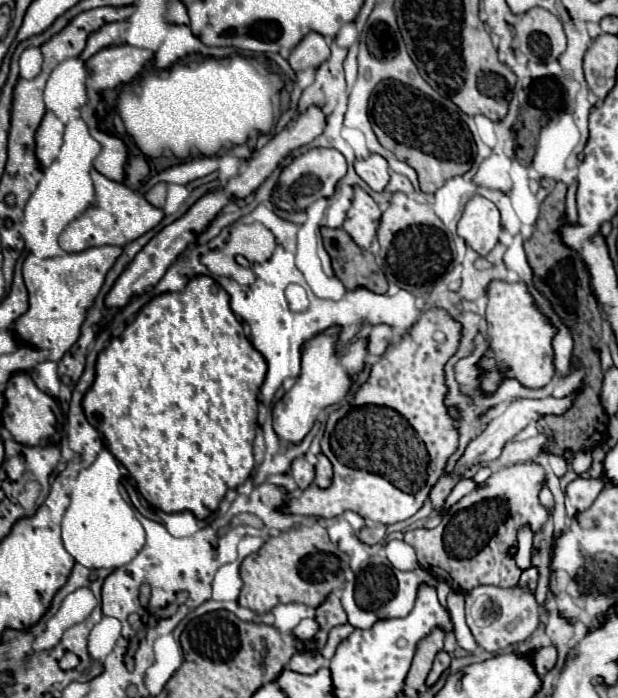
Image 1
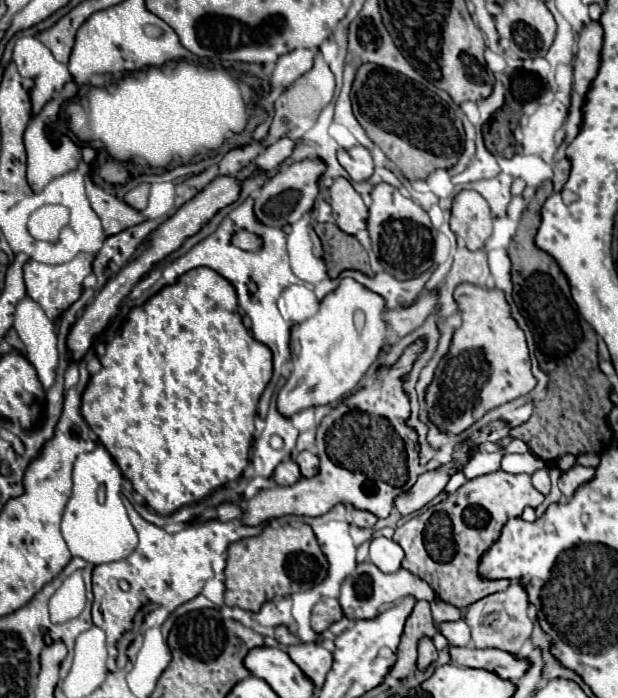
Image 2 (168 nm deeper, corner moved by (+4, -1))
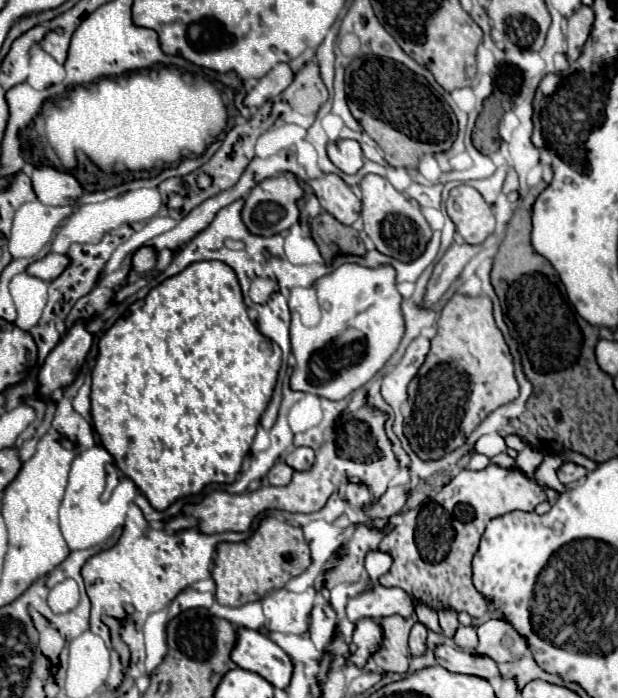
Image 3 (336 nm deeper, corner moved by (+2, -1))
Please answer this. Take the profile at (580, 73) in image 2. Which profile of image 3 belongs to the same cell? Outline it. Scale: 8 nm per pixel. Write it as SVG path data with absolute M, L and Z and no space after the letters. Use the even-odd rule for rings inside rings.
M582 6L580 10L574 12L574 16L568 18L568 58L578 60L580 50L586 44L590 32L592 32L592 22L594 22L594 12L588 6Z

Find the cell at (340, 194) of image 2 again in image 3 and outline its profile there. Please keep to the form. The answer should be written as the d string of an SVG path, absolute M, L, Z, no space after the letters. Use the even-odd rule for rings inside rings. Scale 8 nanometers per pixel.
M324 174L322 178L310 180L322 208L330 212L336 220L352 226L360 218L362 202L354 196L350 186L336 174Z

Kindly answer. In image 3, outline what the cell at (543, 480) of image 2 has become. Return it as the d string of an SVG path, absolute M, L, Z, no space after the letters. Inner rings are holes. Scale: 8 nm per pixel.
M526 446L526 448L518 454L518 458L516 458L516 466L518 466L524 474L532 476L532 474L538 470L538 466L542 464L542 458L544 458L544 454L540 454L540 450L536 450L536 448L532 448L532 446Z

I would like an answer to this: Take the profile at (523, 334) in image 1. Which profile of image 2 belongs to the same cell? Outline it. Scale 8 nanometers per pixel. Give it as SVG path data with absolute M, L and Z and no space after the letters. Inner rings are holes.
M460 284L454 290L454 300L458 304L462 324L456 328L450 350L440 360L440 364L434 372L434 380L428 384L426 396L424 396L430 424L438 426L442 434L464 432L492 408L498 408L506 402L526 396L536 386L536 378L530 372L530 356L528 356L526 338L524 338L522 330L518 330L518 326L514 326L514 320L510 318L510 306L506 304L504 294L496 288L488 290L488 288L474 286L474 284Z

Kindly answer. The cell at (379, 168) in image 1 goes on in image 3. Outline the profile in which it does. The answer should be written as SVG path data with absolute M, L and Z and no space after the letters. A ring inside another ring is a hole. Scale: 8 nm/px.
M356 140L330 142L328 156L344 174L356 174L364 164L364 154Z

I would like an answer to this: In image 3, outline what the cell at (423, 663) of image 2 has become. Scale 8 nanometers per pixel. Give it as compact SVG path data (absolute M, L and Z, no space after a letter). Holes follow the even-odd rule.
M418 622L410 632L410 654L412 656L422 656L426 652L426 636L428 636L426 626Z

